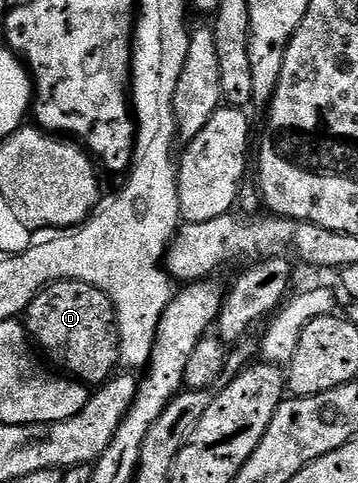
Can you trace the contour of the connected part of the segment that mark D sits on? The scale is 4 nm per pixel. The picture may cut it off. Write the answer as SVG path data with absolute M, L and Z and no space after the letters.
M66 280L51 283L27 306L25 325L32 343L40 351L43 349L60 366L56 366L60 371L88 387L102 386L116 373L115 366L120 365L115 309L95 286Z

